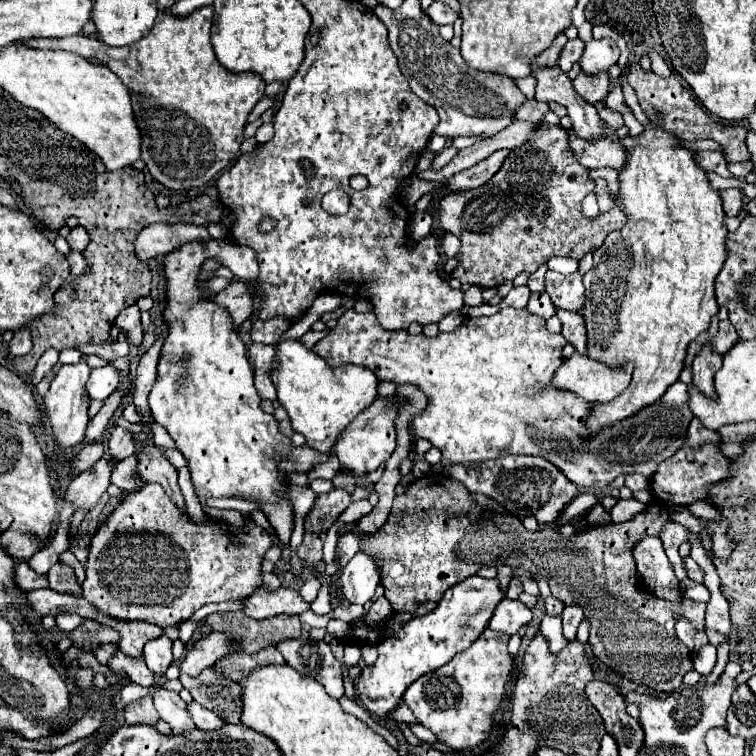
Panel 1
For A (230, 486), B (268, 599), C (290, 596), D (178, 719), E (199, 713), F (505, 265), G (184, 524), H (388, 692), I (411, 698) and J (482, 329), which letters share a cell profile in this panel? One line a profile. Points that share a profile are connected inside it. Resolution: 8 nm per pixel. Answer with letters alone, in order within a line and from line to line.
A
B C
D
E
F
G
H
I
J

